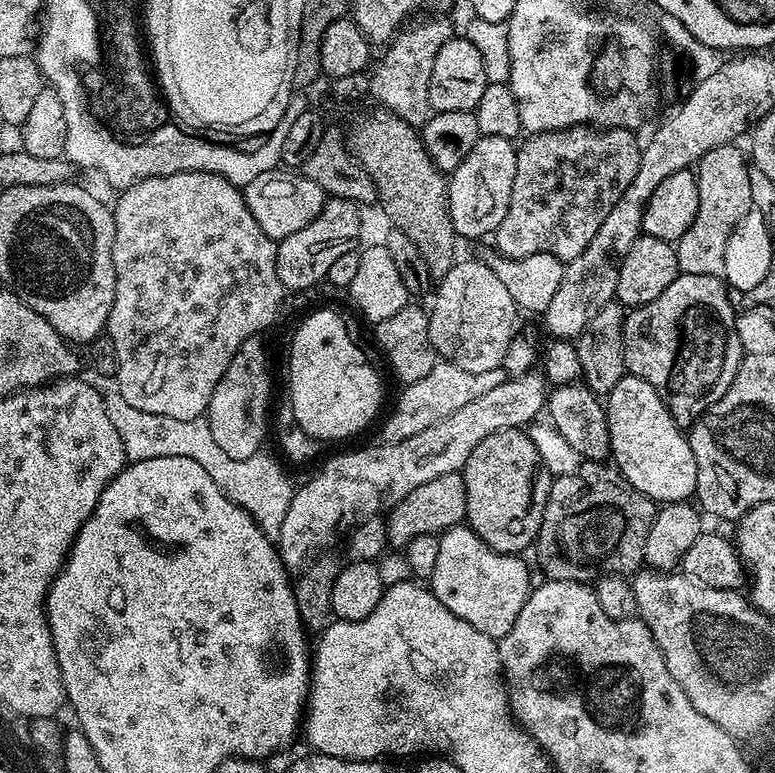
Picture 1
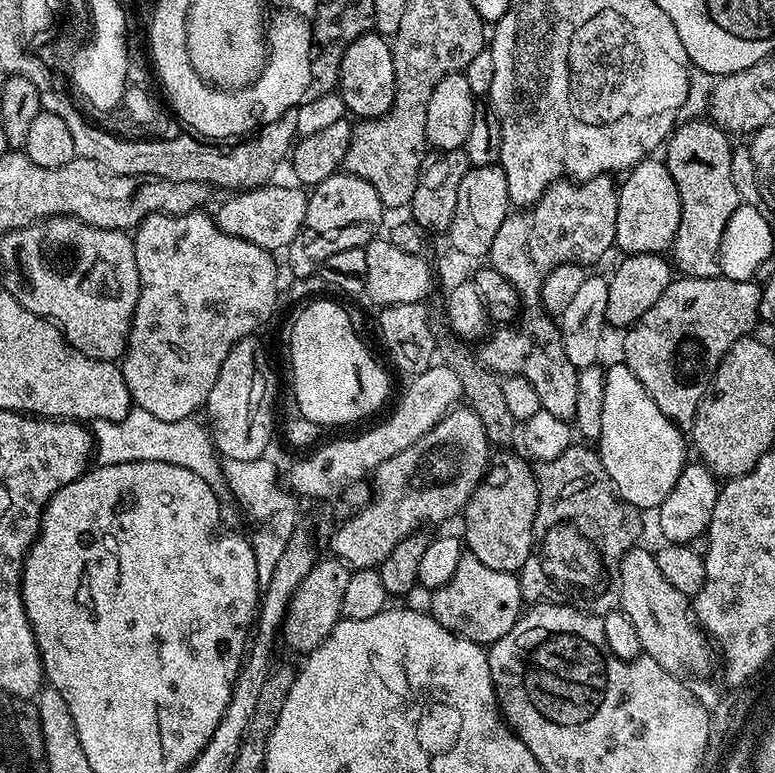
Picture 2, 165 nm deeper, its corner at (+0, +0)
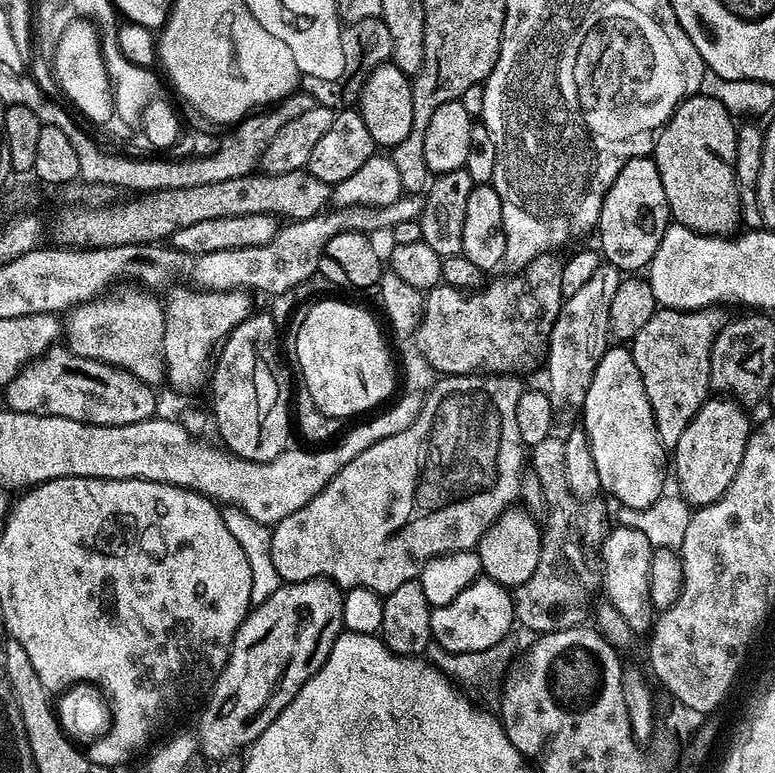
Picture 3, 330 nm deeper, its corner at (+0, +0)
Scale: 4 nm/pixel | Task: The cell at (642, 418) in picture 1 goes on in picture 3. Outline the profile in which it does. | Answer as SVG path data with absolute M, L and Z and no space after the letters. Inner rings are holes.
M609 346L602 354L586 390L582 427L590 442L590 454L594 454L601 489L609 492L617 505L641 509L661 499L666 449L658 438L650 398L646 398L642 374L634 366L631 347Z

